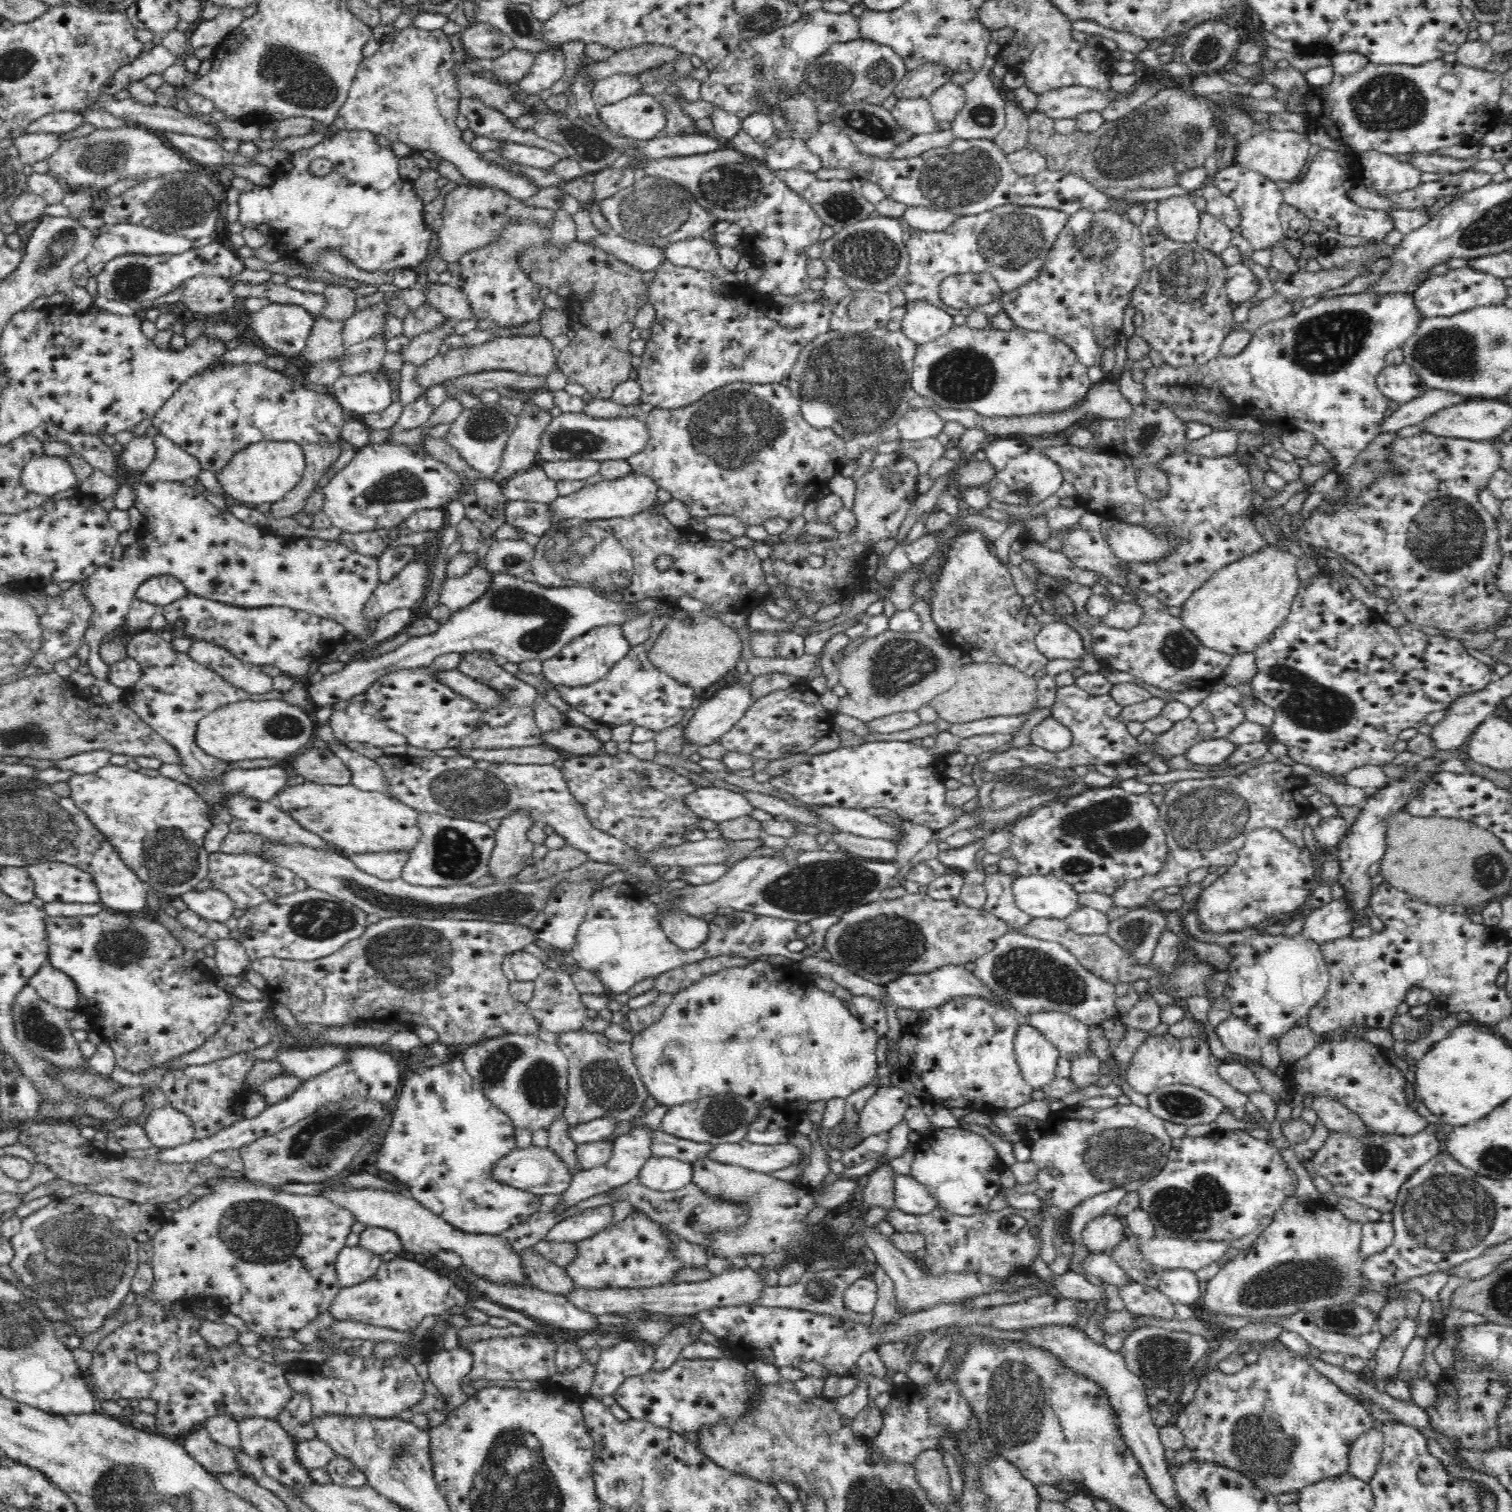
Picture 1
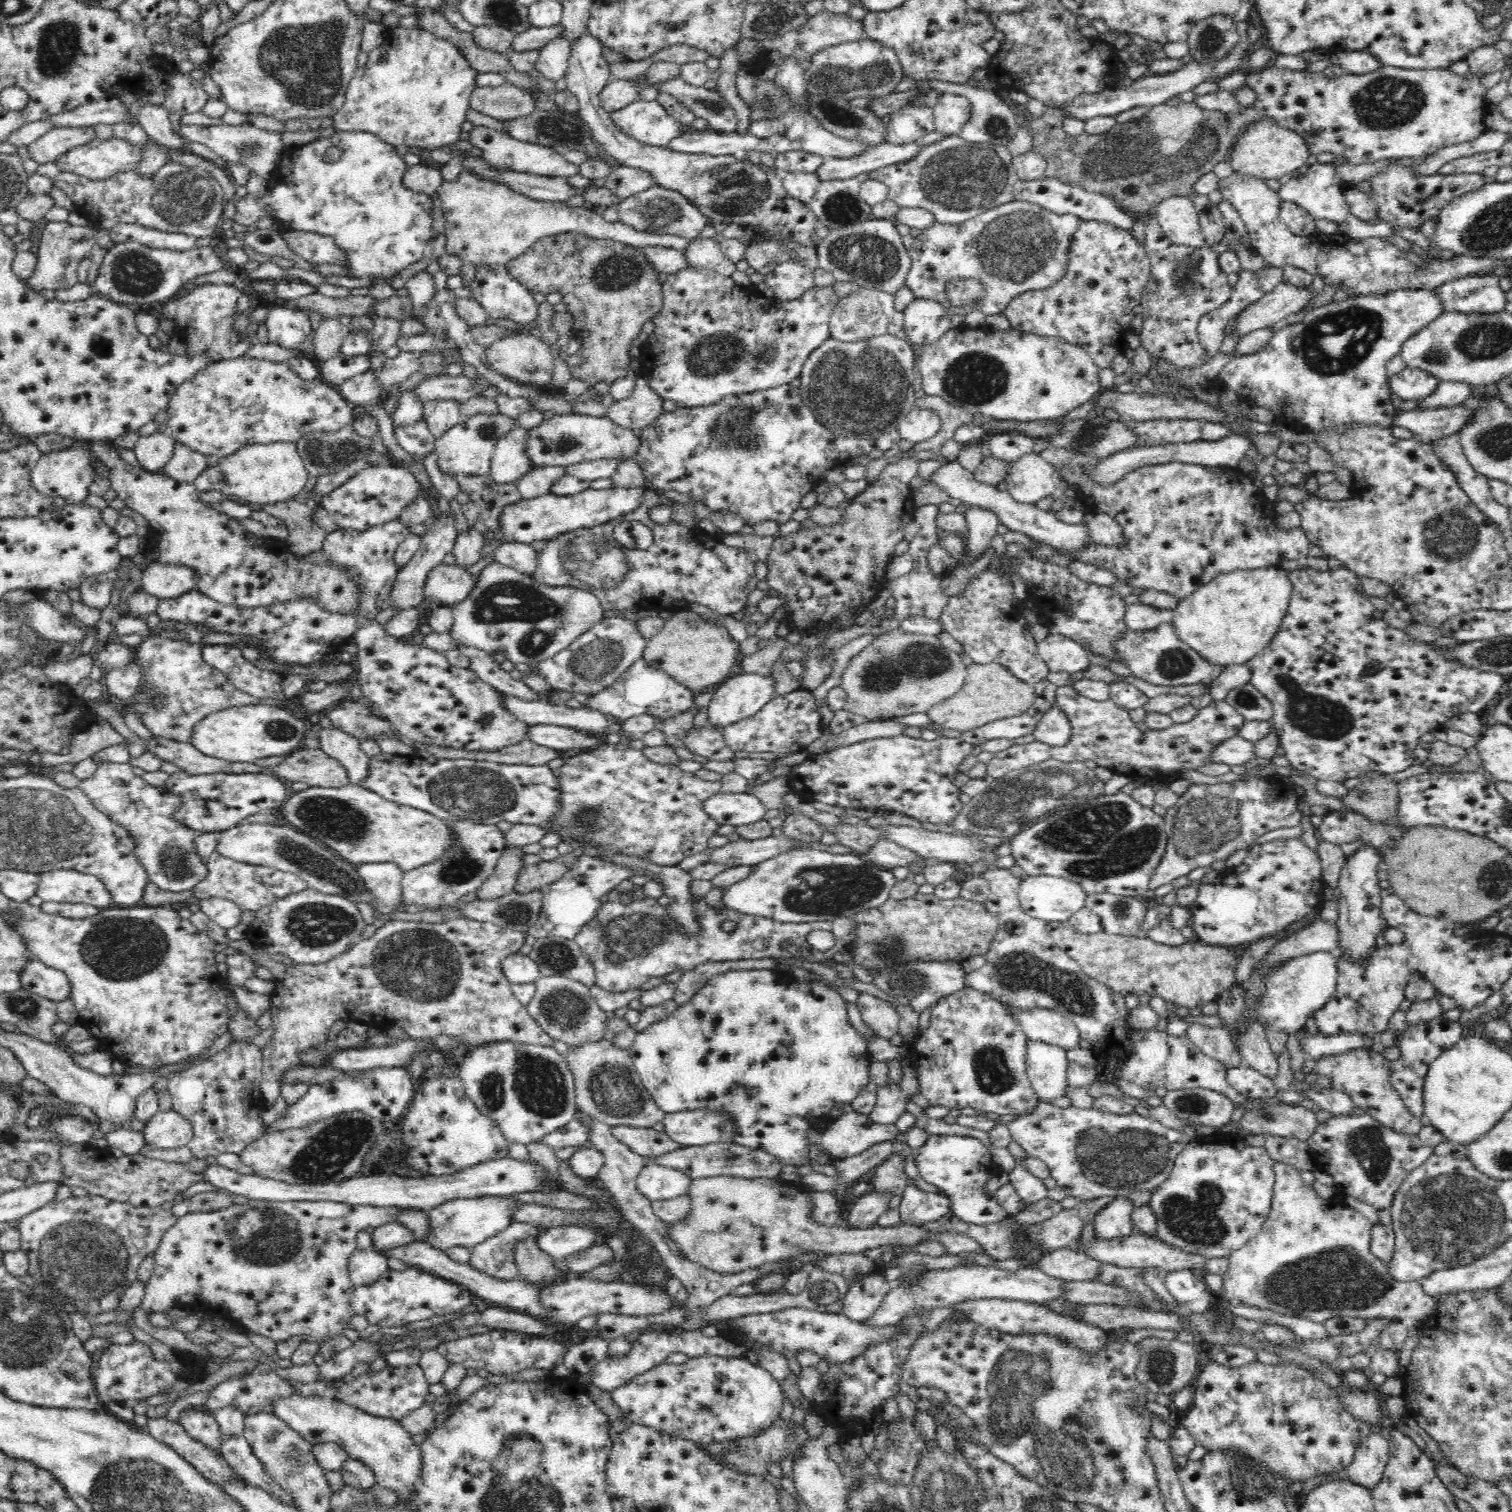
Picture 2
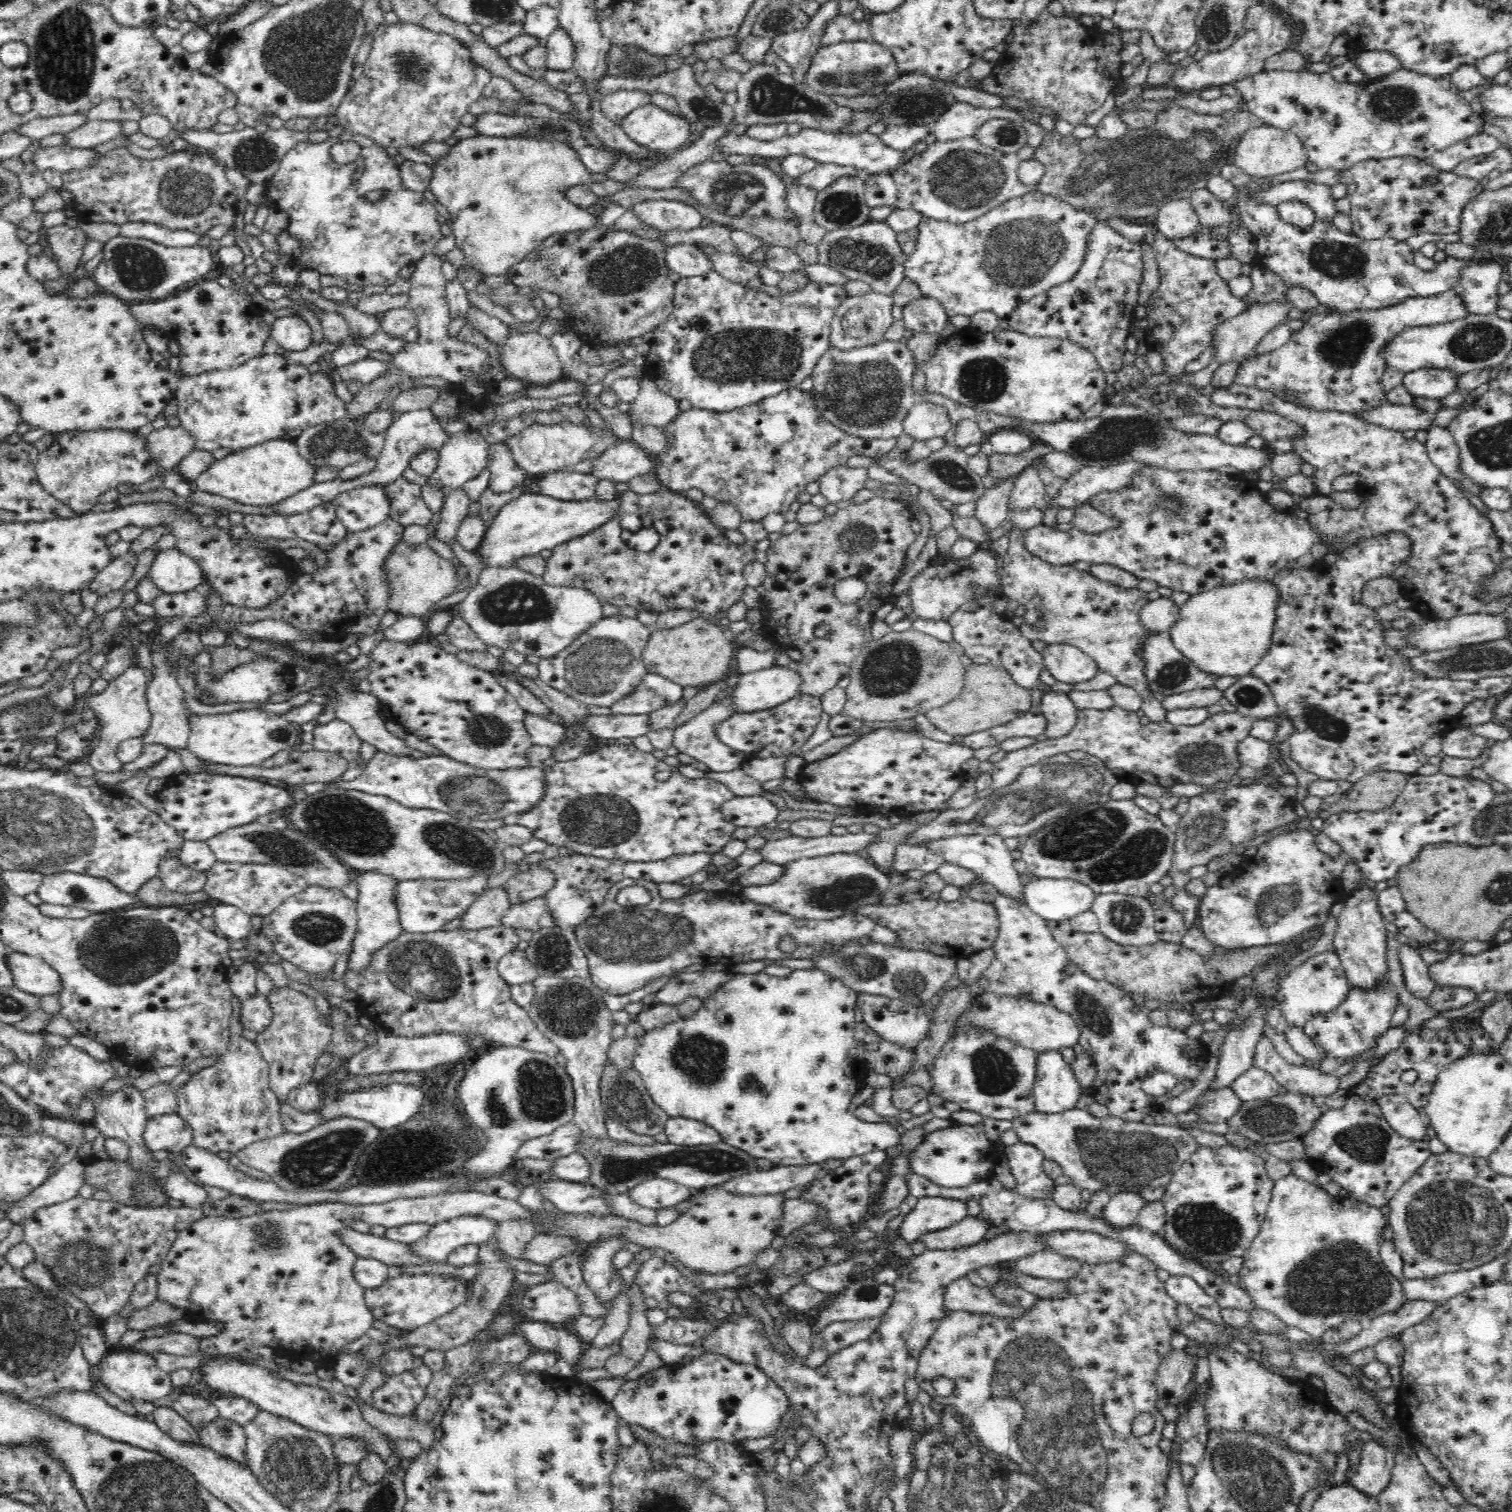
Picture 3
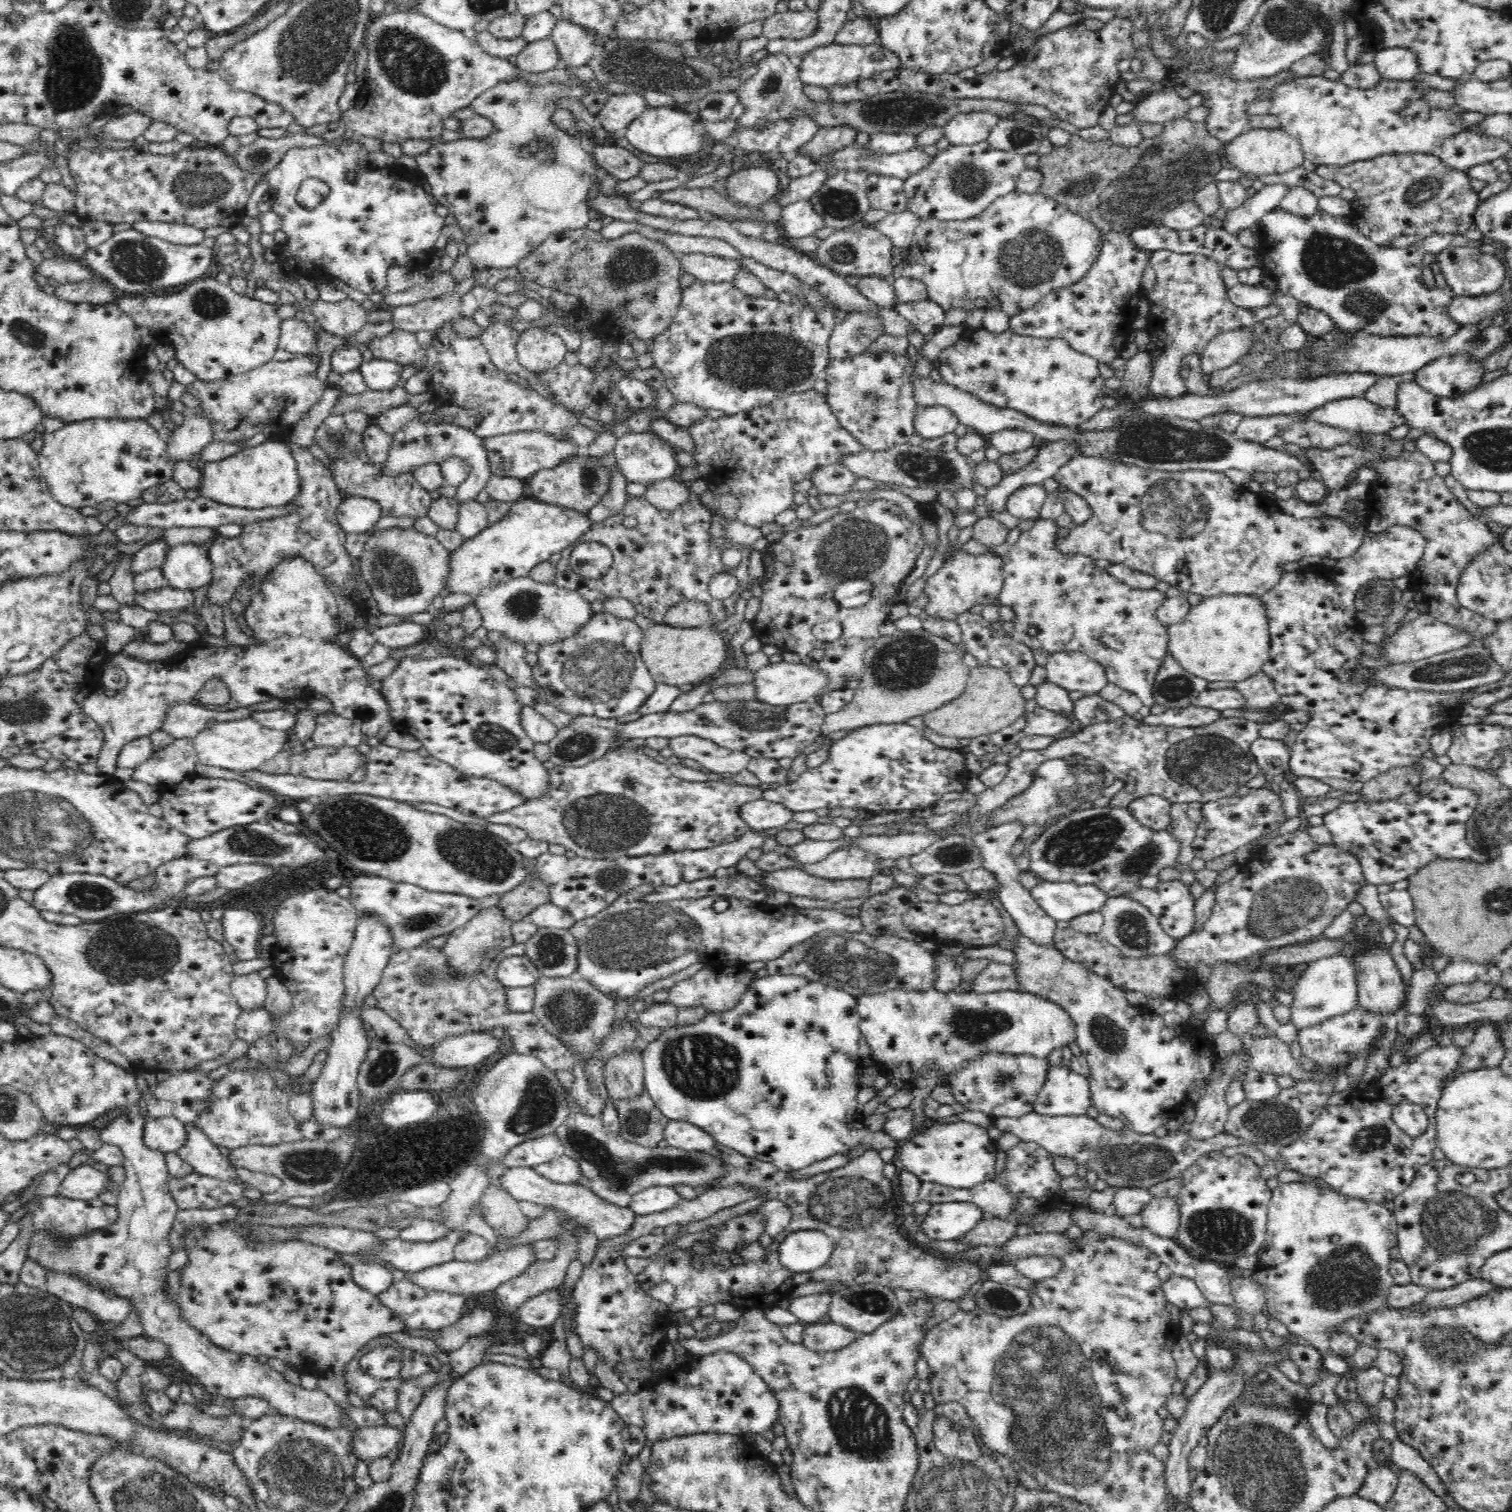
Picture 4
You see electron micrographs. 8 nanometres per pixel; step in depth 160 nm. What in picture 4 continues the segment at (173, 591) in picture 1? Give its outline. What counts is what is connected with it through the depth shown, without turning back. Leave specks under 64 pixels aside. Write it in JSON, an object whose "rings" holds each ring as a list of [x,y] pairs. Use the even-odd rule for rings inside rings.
{"rings":[[[194,543],[168,549],[160,567],[168,587],[175,590],[193,592],[212,580],[212,563],[209,555],[200,553],[200,548]]]}

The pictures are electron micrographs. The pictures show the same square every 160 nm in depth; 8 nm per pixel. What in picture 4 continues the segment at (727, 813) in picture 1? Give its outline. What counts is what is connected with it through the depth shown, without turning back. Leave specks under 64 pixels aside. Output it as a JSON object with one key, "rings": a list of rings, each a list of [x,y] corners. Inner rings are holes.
{"rings":[[[764,797],[745,802],[737,808],[737,816],[744,821],[751,830],[764,831],[769,828],[778,828],[792,821],[794,812],[784,805],[770,802]]]}

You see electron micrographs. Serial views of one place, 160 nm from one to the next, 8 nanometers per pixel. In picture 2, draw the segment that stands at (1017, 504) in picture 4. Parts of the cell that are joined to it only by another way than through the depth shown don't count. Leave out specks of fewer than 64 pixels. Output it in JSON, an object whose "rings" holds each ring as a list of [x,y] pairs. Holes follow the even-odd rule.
{"rings":[[[1034,452],[1012,463],[1006,476],[1006,491],[1019,504],[1034,505],[1051,496],[1062,480],[1061,473]]]}

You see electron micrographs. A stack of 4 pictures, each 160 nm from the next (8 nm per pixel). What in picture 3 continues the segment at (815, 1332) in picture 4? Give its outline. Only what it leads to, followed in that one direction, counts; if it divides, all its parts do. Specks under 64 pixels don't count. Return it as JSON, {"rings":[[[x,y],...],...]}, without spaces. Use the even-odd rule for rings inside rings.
{"rings":[[[878,1315],[859,1321],[836,1321],[825,1326],[819,1334],[814,1335],[812,1352],[804,1360],[805,1365],[810,1370],[818,1370],[830,1354],[859,1340],[867,1339],[876,1332],[882,1320],[884,1315]]]}

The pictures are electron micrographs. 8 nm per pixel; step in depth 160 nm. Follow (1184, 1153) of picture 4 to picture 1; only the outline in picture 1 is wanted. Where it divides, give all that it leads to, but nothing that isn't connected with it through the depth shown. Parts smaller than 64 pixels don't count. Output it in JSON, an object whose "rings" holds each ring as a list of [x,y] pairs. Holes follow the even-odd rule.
{"rings":[[[1116,1103],[1110,1108],[1102,1108],[1098,1112],[1094,1112],[1089,1108],[1077,1108],[1068,1107],[1059,1111],[1050,1111],[1046,1120],[1036,1120],[1032,1122],[1030,1126],[1026,1126],[1022,1132],[1023,1140],[1031,1148],[1030,1160],[1036,1163],[1038,1166],[1038,1174],[1036,1175],[1036,1182],[1040,1186],[1040,1190],[1043,1190],[1050,1197],[1050,1202],[1052,1205],[1056,1206],[1058,1210],[1062,1211],[1064,1215],[1069,1214],[1076,1206],[1082,1204],[1082,1202],[1088,1201],[1090,1198],[1096,1196],[1096,1194],[1101,1194],[1107,1190],[1115,1189],[1116,1187],[1124,1187],[1127,1192],[1136,1191],[1140,1185],[1143,1185],[1149,1178],[1152,1178],[1159,1170],[1168,1162],[1169,1154],[1168,1151],[1172,1148],[1171,1140],[1172,1138],[1164,1129],[1166,1122],[1157,1116],[1154,1116],[1151,1112],[1148,1112],[1146,1107],[1141,1107],[1136,1104],[1119,1104]]]}

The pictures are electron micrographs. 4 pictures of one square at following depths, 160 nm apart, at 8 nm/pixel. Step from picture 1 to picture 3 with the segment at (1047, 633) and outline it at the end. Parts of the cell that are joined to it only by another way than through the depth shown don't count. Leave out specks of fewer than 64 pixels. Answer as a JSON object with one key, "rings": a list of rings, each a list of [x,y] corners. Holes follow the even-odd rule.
{"rings":[[[1068,643],[1047,644],[1041,655],[1045,668],[1060,682],[1074,684],[1088,681],[1099,670],[1093,658]]]}

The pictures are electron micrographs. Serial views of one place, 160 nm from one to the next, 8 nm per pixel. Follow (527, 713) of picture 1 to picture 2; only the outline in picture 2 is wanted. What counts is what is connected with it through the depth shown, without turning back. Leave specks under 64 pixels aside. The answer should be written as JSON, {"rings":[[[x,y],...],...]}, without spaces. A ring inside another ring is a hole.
{"rings":[[[458,646],[458,650],[468,658],[467,669],[496,691],[510,693],[522,700],[538,699],[535,690],[532,690],[524,681],[513,679],[510,673],[504,671],[500,663],[493,659],[493,655],[472,646]]]}

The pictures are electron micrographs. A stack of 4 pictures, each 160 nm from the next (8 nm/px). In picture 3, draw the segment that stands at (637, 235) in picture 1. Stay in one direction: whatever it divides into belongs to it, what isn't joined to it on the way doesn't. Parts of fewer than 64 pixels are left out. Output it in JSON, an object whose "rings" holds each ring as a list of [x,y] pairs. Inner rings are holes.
{"rings":[[[646,199],[634,204],[632,212],[642,224],[661,232],[688,232],[702,227],[699,210],[680,199]]]}

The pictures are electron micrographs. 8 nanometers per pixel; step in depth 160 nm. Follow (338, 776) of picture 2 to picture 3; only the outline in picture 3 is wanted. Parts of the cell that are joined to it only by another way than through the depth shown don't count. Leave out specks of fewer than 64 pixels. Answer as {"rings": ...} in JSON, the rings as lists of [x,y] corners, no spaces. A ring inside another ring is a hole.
{"rings":[[[292,749],[287,761],[274,767],[256,765],[245,766],[238,772],[244,778],[266,778],[270,782],[312,784],[312,782],[334,783],[339,780],[349,764],[336,753],[321,750],[298,751]]]}

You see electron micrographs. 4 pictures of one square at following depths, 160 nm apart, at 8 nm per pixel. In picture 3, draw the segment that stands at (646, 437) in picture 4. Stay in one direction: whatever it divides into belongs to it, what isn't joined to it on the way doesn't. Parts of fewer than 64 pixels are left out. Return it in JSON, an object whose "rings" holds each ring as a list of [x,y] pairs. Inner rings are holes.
{"rings":[[[621,439],[621,442],[592,462],[588,475],[596,481],[626,483],[634,476],[654,473],[654,456],[648,455],[644,449],[632,440]]]}

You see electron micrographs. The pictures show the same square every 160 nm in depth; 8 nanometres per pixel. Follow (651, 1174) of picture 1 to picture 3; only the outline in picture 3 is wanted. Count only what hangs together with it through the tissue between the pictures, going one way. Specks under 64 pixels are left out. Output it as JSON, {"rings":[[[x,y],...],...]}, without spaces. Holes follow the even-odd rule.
{"rings":[[[653,1176],[631,1188],[631,1200],[645,1208],[667,1208],[688,1201],[695,1190],[672,1179]]]}

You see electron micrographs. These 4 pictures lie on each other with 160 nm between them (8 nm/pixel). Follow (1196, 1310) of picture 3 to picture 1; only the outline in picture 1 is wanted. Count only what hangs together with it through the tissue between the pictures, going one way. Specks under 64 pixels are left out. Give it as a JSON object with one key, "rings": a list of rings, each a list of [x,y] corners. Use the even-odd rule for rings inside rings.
{"rings":[[[1167,1269],[1158,1281],[1157,1289],[1170,1300],[1196,1306],[1201,1292],[1198,1285],[1199,1280],[1194,1271]]]}

